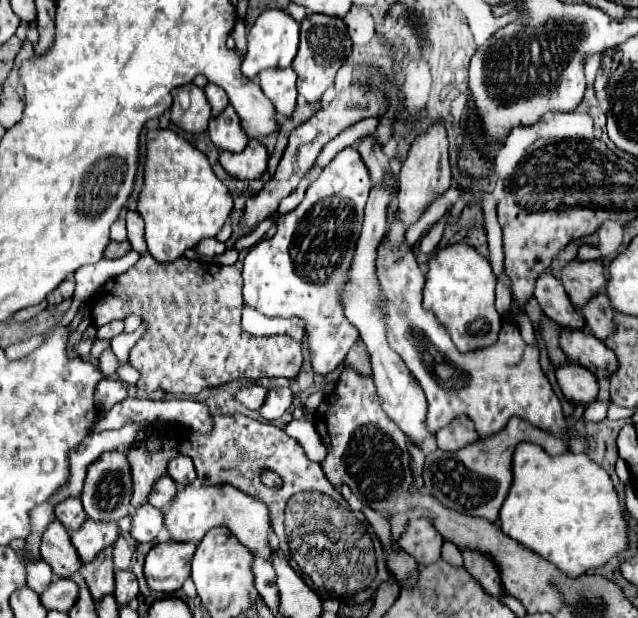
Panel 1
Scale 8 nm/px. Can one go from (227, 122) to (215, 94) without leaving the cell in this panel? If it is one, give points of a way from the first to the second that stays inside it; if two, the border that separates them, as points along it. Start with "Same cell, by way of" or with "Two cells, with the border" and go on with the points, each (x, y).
Two cells, with the border (212, 116), (220, 115), (225, 110), (225, 107), (228, 107), (230, 104)

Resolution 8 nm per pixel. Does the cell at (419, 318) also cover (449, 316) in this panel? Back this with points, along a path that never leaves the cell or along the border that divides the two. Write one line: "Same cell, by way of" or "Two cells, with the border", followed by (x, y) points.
Two cells, with the border (425, 279), (422, 292), (423, 307), (432, 311), (432, 314), (435, 314), (435, 317), (447, 328), (455, 347), (461, 353), (464, 353)

